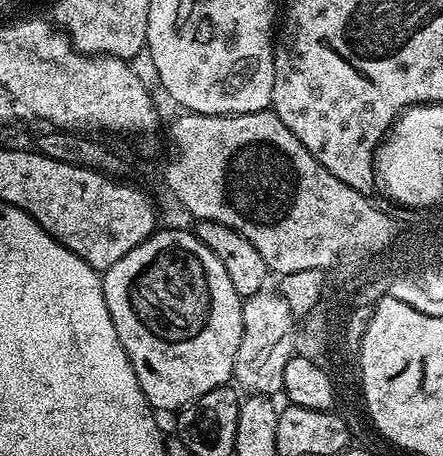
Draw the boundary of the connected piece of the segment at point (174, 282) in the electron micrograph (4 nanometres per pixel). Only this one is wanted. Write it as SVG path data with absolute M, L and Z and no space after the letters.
M162 228L134 246L130 254L118 258L102 276L106 310L110 310L114 330L130 358L130 366L134 366L138 386L142 386L142 394L146 394L153 409L161 413L171 408L186 408L202 398L202 394L223 388L233 379L234 362L242 342L244 309L242 298L230 283L222 262L198 242L195 231Z

